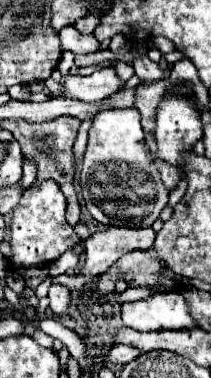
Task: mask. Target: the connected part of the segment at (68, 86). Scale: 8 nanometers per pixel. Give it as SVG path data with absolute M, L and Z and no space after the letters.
M112 67L96 69L92 75L68 75L62 83L64 99L80 99L80 101L100 101L116 93L124 83L118 79Z

